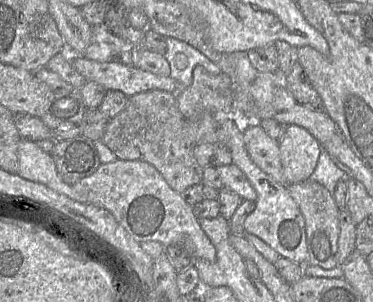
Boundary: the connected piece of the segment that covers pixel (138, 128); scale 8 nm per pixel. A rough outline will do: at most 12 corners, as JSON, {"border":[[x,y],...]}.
{"border":[[176,93],[129,97],[101,141],[176,192],[203,181]]}

